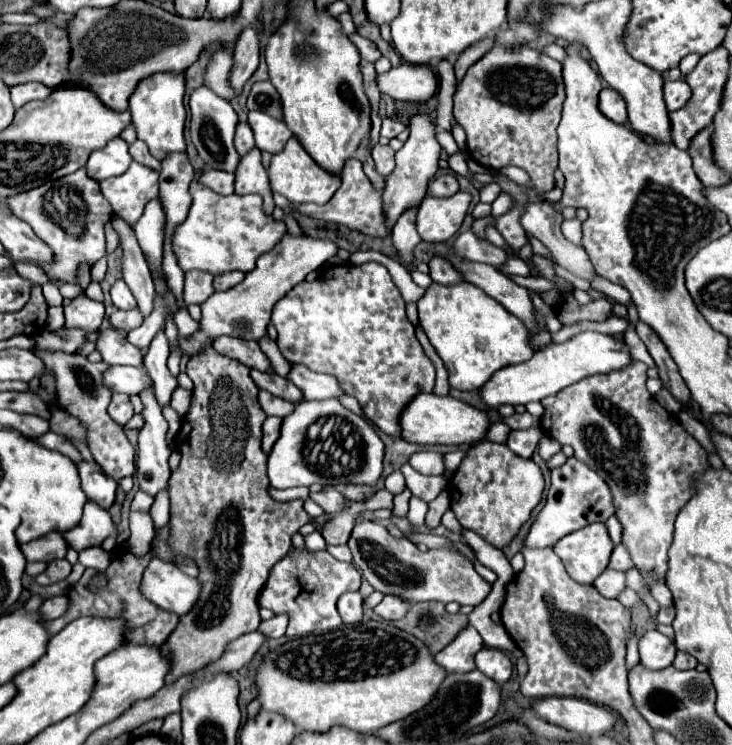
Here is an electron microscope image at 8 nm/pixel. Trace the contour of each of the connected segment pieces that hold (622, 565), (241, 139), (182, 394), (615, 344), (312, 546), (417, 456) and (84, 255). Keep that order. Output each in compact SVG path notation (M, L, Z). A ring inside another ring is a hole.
M619 544L615 546L613 554L611 554L611 568L617 568L617 570L629 570L633 568L633 560L629 556L629 550L625 548L625 544Z
M239 124L237 132L235 132L235 150L239 156L245 156L245 152L255 148L255 140L253 140L253 132L247 124Z
M181 386L172 394L170 405L181 414L181 417L185 416L185 412L189 408L189 398L191 398L191 392L181 390Z
M581 332L573 336L571 340L563 344L549 344L545 348L539 348L531 360L505 366L479 390L483 402L489 408L497 408L499 404L527 404L535 400L543 400L547 396L557 394L561 388L575 384L577 380L593 374L607 374L619 368L625 368L631 364L631 352L629 346L623 340L617 340L615 336L607 336L601 332Z
M313 532L313 534L309 534L309 536L305 538L305 548L311 550L311 552L317 552L317 550L325 550L327 546L325 546L323 536L321 536L319 532Z
M415 452L409 458L409 464L421 472L421 474L443 474L445 464L443 464L443 454L439 452Z
M85 168L55 180L53 184L43 184L7 198L9 208L21 220L25 220L37 238L41 238L51 250L51 262L37 262L37 266L49 276L51 282L77 284L77 268L81 264L95 264L105 256L105 236L103 226L113 218L109 202L99 192L99 182L89 180Z

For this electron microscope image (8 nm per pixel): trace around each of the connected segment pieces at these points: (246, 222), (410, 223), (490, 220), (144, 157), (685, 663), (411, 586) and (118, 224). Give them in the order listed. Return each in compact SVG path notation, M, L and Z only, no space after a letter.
M193 180L193 204L189 208L189 216L185 218L185 222L181 226L177 226L177 232L173 236L173 250L175 256L181 264L183 270L207 270L213 276L219 276L223 272L229 270L241 270L241 272L249 272L255 264L255 260L263 254L269 252L287 232L283 222L275 222L273 216L265 216L261 210L263 200L257 194L249 194L249 196L221 196L211 192L209 188L201 186L197 180Z
M417 206L405 210L391 230L391 238L393 238L393 246L397 250L397 256L401 258L401 264L409 270L413 268L413 260L415 260L413 250L421 242L417 228L415 228L415 216L417 216Z
M493 216L477 218L477 220L473 222L471 230L473 230L473 234L477 234L477 238L485 238L485 228L487 228L487 226L491 226L491 224L495 224L495 218L493 218Z
M135 140L131 146L129 146L129 154L135 162L159 172L161 170L161 162L159 160L153 160L153 156L149 156L149 150L145 148L145 144L141 144L141 140Z
M677 652L675 660L673 660L673 666L681 668L681 670L691 670L691 668L697 666L697 660L691 654L687 654L687 652Z
M363 520L357 524L349 538L349 550L353 554L353 564L363 572L369 584L383 594L397 594L411 600L411 604L421 600L439 600L439 602L459 602L477 606L481 604L491 584L485 582L473 568L473 564L453 550L427 550L421 552L407 538L393 538L387 528L377 522Z
M119 216L113 218L113 226L121 236L121 246L123 246L123 280L133 292L137 300L139 312L149 316L153 312L153 300L155 300L155 288L153 288L153 278L147 268L147 262L143 258L143 252L137 244L137 238L133 236L131 226L121 220Z

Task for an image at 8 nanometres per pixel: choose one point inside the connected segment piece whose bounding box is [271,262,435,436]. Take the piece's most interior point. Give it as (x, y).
(351, 323)

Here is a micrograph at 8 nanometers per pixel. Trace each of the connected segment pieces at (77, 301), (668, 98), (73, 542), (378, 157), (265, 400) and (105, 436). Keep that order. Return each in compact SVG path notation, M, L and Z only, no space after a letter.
M85 294L73 298L69 306L65 306L65 328L79 326L87 332L95 332L105 316L105 308L101 302L89 300Z
M675 80L675 82L665 82L663 84L663 98L667 104L667 110L679 110L691 96L691 88L689 84L685 84L685 80Z
M87 502L81 522L71 530L61 532L61 536L65 538L69 548L81 552L89 546L99 546L109 534L115 534L115 532L117 528L111 520L111 514L103 510L97 502Z
M377 144L373 148L373 160L375 160L375 168L381 176L389 176L395 168L395 152L389 146Z
M265 390L259 392L259 404L261 404L261 408L263 408L263 412L267 416L281 416L281 418L285 418L285 416L289 416L295 410L293 402L277 398L277 396L273 396L273 394L265 392Z
M37 350L33 352L43 360L45 372L55 376L55 396L57 396L57 406L65 410L67 414L75 416L83 426L85 426L85 440L87 446L95 458L97 464L105 470L105 474L113 476L117 482L123 476L133 476L137 470L137 452L133 444L127 440L123 428L111 420L107 414L107 406L111 402L113 392L103 384L103 372L107 372L111 366L107 362L89 362L87 356L73 352L53 352L53 350Z

